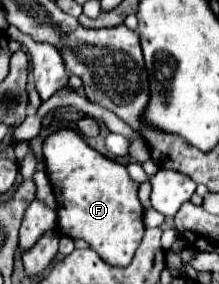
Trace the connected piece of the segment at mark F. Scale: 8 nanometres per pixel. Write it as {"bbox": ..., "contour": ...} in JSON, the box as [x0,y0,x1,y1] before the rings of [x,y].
{"bbox":[43,127,145,263],"contour":[[[61,127],[45,137],[43,157],[57,201],[57,229],[73,239],[85,239],[105,263],[131,263],[145,227],[141,221],[143,205],[137,197],[139,183],[129,177],[127,167],[91,149],[71,127]]]}

